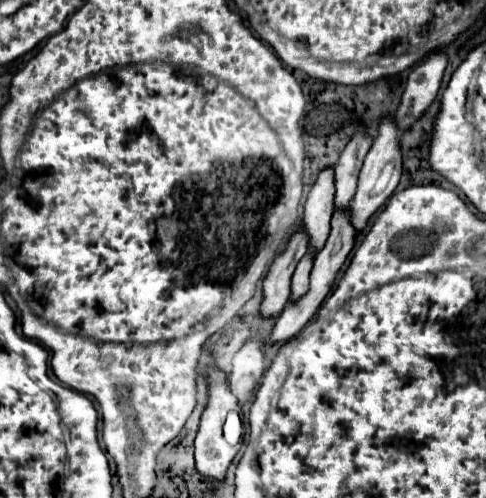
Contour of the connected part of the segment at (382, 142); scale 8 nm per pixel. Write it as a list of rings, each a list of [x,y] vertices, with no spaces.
[[[393,116],[383,118],[381,126],[379,126],[379,134],[363,162],[361,174],[359,174],[359,186],[357,192],[349,204],[349,222],[355,228],[355,234],[361,234],[367,224],[369,218],[383,206],[383,202],[393,194],[393,190],[399,184],[399,176],[401,176],[401,150],[399,150],[399,130],[395,126]]]

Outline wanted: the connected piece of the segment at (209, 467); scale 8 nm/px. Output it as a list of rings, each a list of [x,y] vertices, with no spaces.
[[[211,366],[211,370],[209,370],[209,404],[201,416],[201,426],[199,426],[199,432],[195,438],[195,468],[203,478],[207,478],[211,482],[223,482],[225,480],[227,468],[233,462],[235,454],[239,452],[237,446],[231,446],[223,438],[223,424],[225,424],[225,418],[231,410],[241,412],[237,398],[233,398],[233,394],[229,392],[227,376],[223,372],[219,372],[215,366]]]

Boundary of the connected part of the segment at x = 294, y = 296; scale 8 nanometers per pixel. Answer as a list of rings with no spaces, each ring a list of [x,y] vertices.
[[[307,252],[301,258],[301,262],[297,264],[297,270],[293,274],[293,282],[291,282],[291,302],[297,302],[301,296],[307,294],[311,268],[313,268],[313,258],[309,258],[309,252]]]

